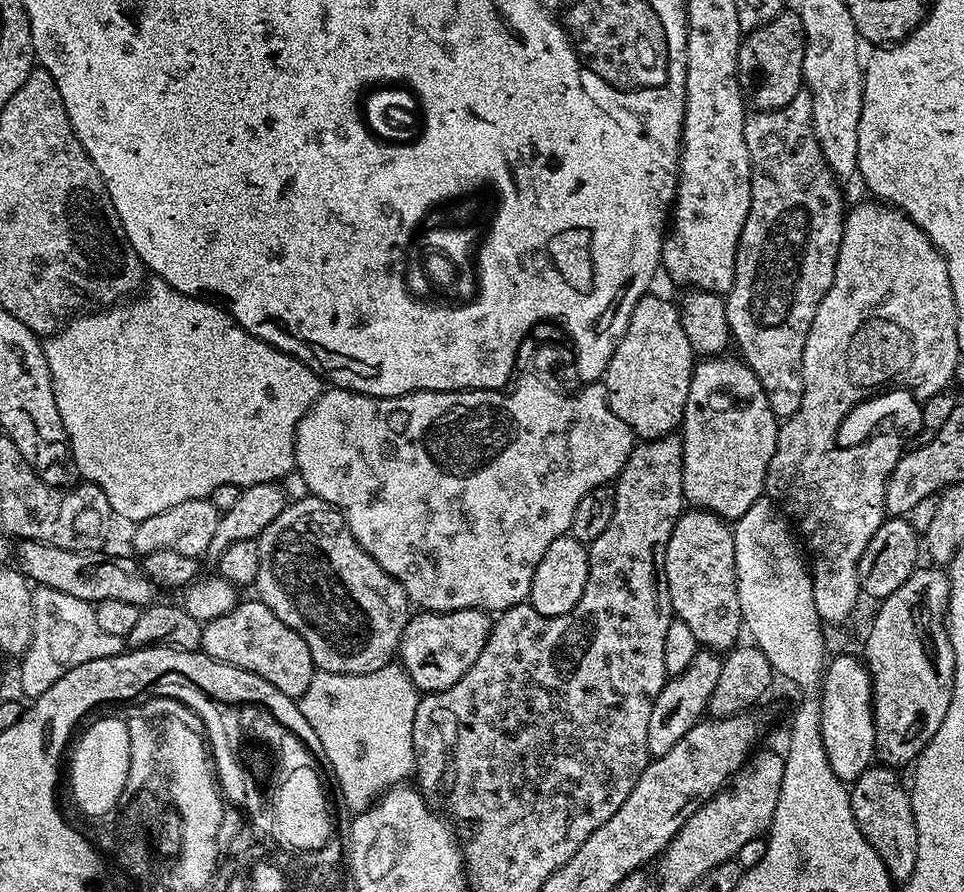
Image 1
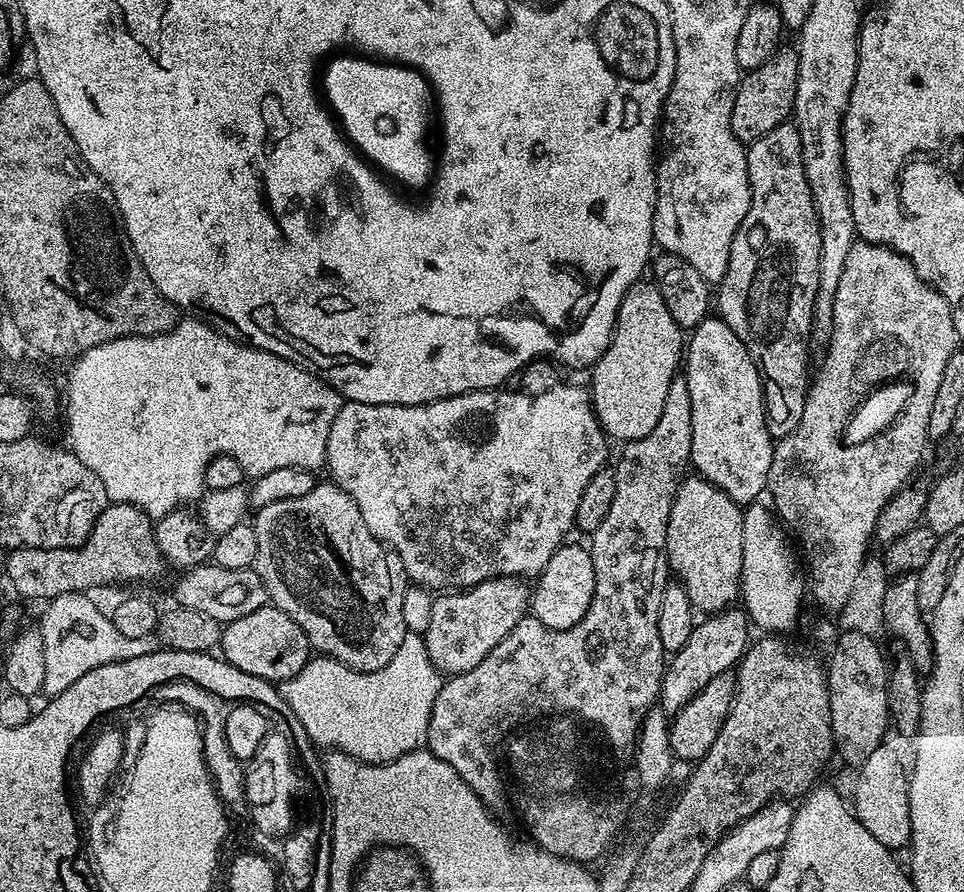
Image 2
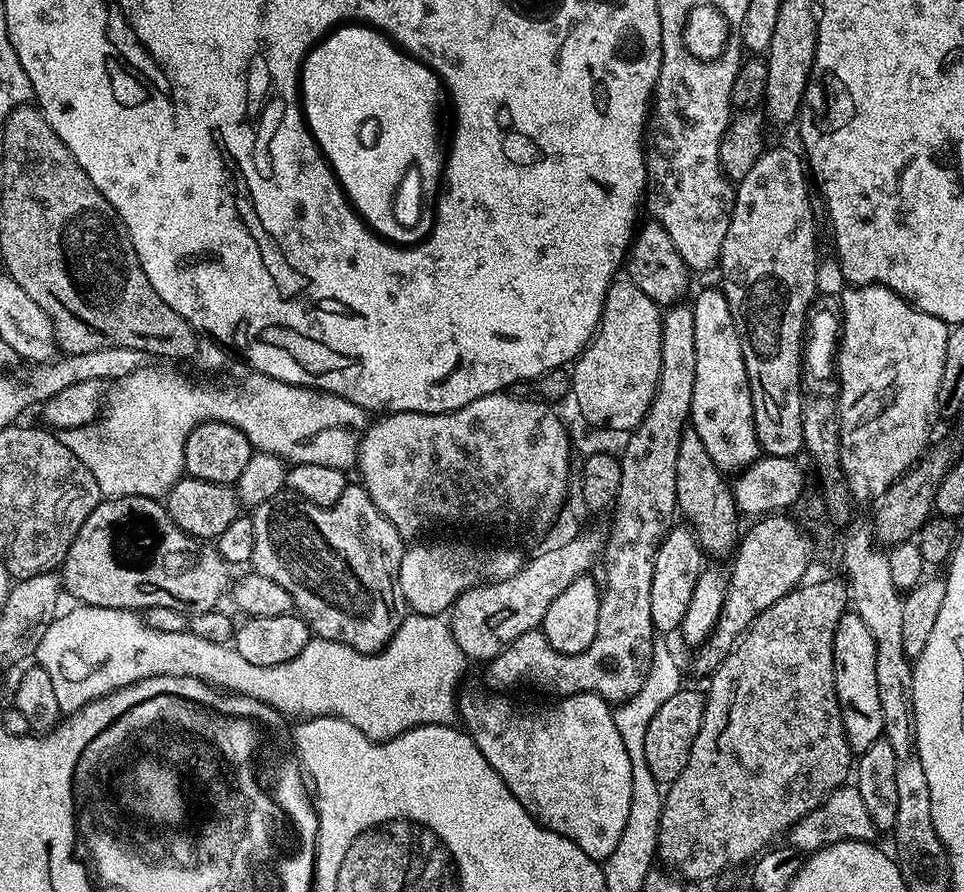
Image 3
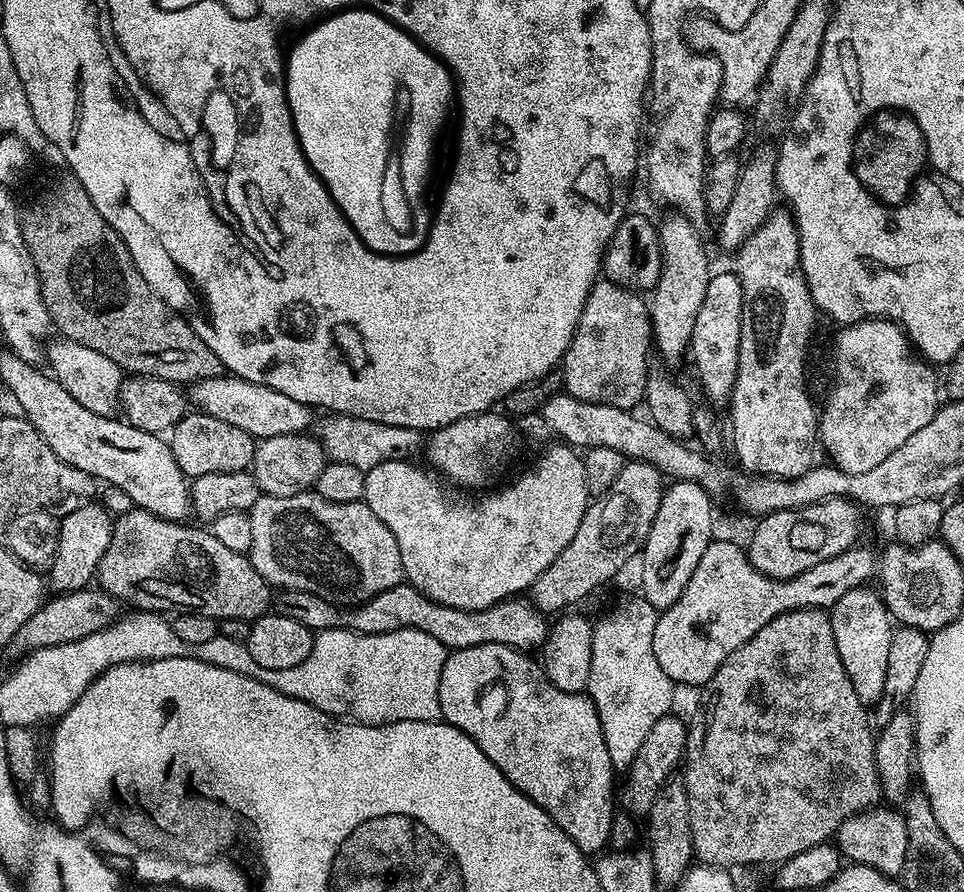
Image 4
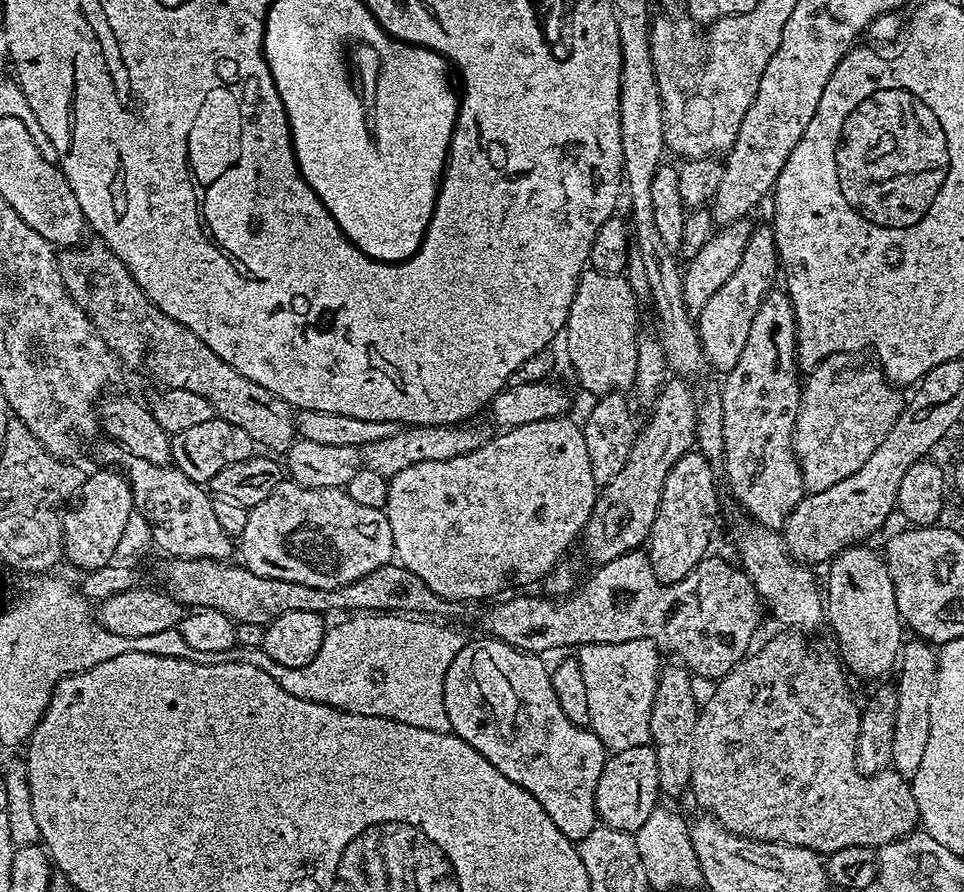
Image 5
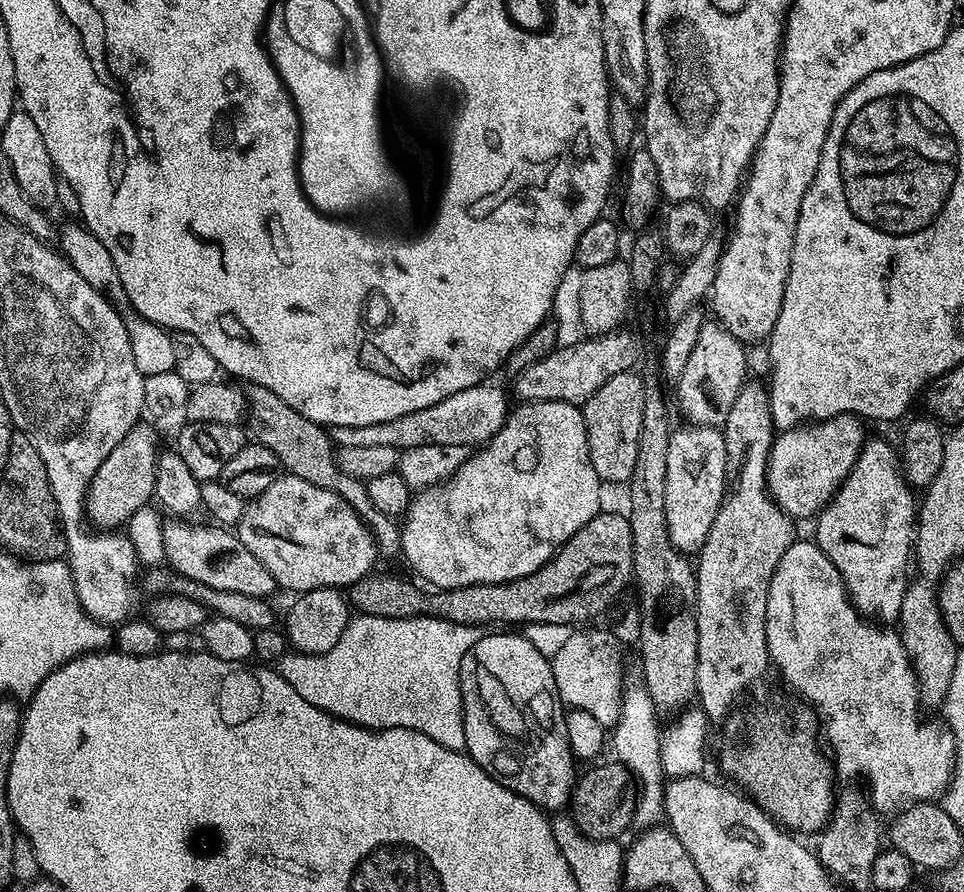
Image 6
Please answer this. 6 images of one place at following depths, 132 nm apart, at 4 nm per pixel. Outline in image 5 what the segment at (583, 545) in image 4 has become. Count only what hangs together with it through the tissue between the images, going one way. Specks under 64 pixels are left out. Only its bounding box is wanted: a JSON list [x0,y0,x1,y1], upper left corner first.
[582,378,697,566]

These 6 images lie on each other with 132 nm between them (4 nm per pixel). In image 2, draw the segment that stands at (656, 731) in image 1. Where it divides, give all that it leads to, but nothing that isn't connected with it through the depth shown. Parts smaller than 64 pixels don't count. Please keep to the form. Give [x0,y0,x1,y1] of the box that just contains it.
[658,607,750,718]

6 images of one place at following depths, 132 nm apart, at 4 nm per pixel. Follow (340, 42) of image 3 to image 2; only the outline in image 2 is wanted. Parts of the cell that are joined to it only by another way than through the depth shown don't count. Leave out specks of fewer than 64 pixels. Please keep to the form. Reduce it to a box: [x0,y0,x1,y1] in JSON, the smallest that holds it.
[322,54,434,189]

